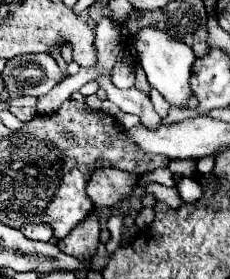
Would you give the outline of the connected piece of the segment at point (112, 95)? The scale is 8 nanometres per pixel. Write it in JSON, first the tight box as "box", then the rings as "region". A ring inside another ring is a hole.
{"box":[96,71,162,129],"region":[[[110,71],[104,73],[104,75],[100,75],[100,77],[96,79],[96,83],[98,83],[100,89],[106,91],[108,99],[114,101],[114,103],[120,107],[120,111],[138,115],[140,121],[142,121],[142,125],[154,129],[154,127],[158,127],[158,125],[162,123],[162,119],[158,117],[158,113],[154,111],[154,107],[152,107],[152,103],[150,103],[150,97],[148,97],[146,93],[142,93],[140,89],[136,89],[136,87],[118,89],[118,87],[112,83],[112,73],[110,73]]]}

